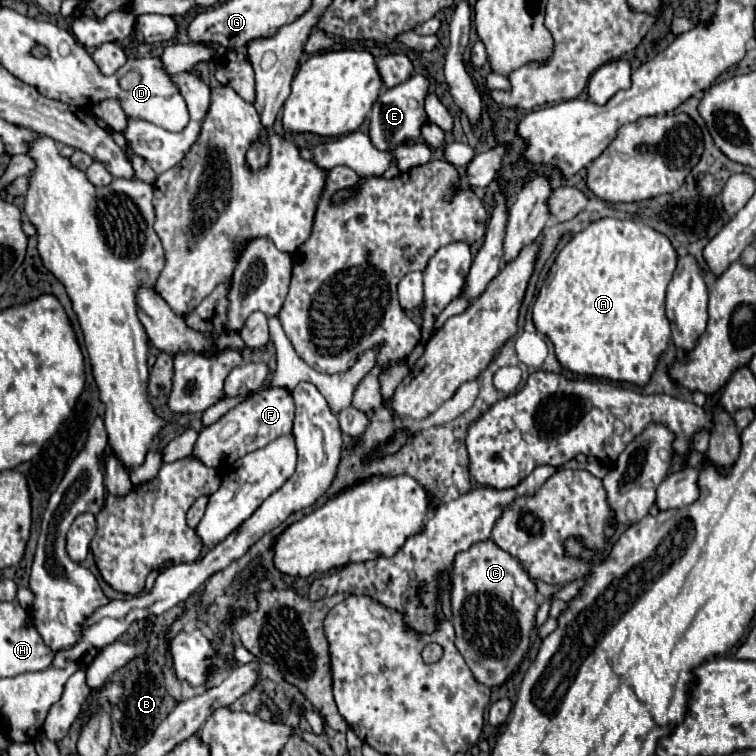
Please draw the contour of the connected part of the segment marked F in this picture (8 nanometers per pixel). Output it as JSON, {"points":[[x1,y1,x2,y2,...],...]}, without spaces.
{"points":[[267,388,261,392,255,392,249,400,237,404,233,410,229,410,225,416,221,416,211,426,205,426,197,438,193,454,207,466,225,470,235,460,243,458,249,452,255,452,275,440,277,436,289,434,293,426,295,416,295,404,293,396,285,388]]}

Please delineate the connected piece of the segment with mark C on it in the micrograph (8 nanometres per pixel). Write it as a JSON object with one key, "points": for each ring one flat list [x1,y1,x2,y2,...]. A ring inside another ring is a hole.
{"points":[[481,540,473,544,467,552,457,554,453,566,453,592,451,592,451,606,453,606,453,626,457,634,457,646,463,654,469,670,473,672,475,680,487,688,503,684,509,674,519,666,527,648,531,630,535,626,535,614,539,610,537,604,537,586,531,580,529,572,515,560,509,552,503,552,493,540]]}

